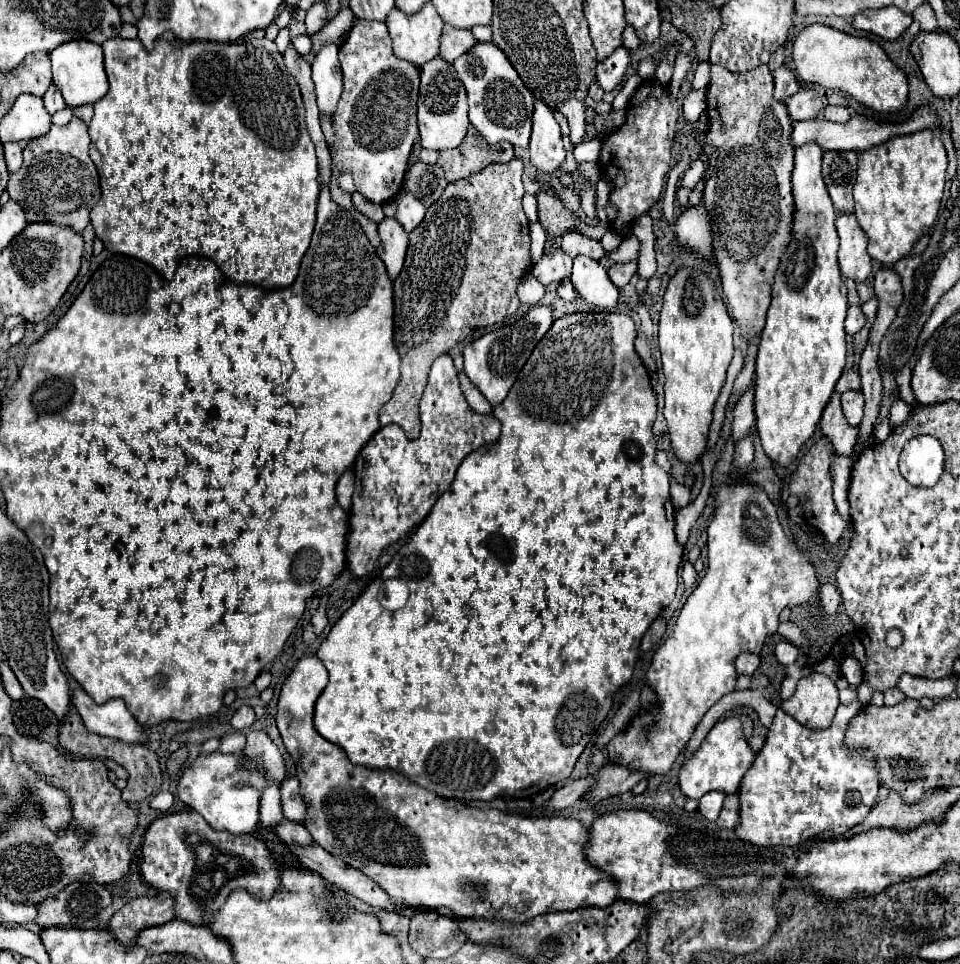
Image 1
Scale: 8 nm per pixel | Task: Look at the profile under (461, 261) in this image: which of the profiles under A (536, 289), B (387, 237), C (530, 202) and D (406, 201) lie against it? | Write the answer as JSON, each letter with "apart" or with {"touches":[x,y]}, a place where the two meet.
{"A":{"touches":[518,287]},"B":{"touches":[404,256]},"C":{"touches":[524,209]},"D":{"touches":[420,221]}}

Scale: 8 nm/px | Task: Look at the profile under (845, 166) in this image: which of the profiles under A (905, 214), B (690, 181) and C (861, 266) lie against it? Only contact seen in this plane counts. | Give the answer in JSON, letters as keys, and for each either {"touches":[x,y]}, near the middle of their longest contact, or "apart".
{"A":{"touches":[854,183]},"B":"apart","C":{"touches":[844,212]}}

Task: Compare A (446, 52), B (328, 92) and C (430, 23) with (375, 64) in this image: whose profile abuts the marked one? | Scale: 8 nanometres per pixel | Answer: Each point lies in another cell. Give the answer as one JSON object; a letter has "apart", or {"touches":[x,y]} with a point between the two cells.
{"A":"apart","B":{"touches":[342,82]},"C":{"touches":[392,48]}}

